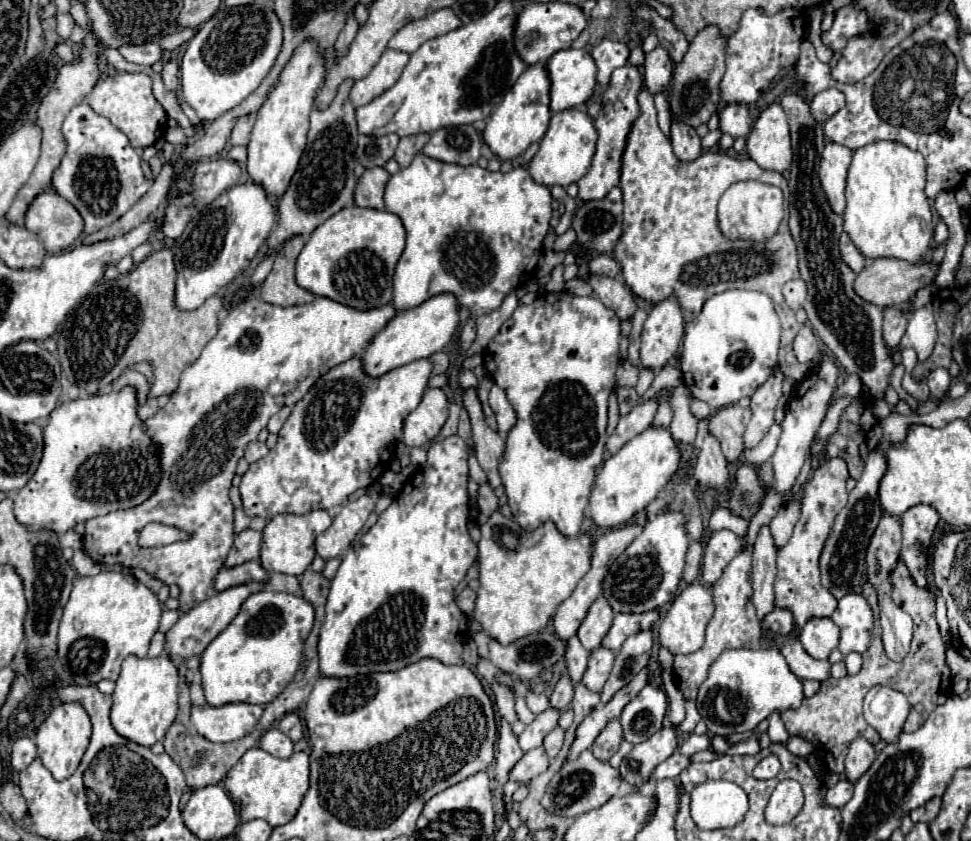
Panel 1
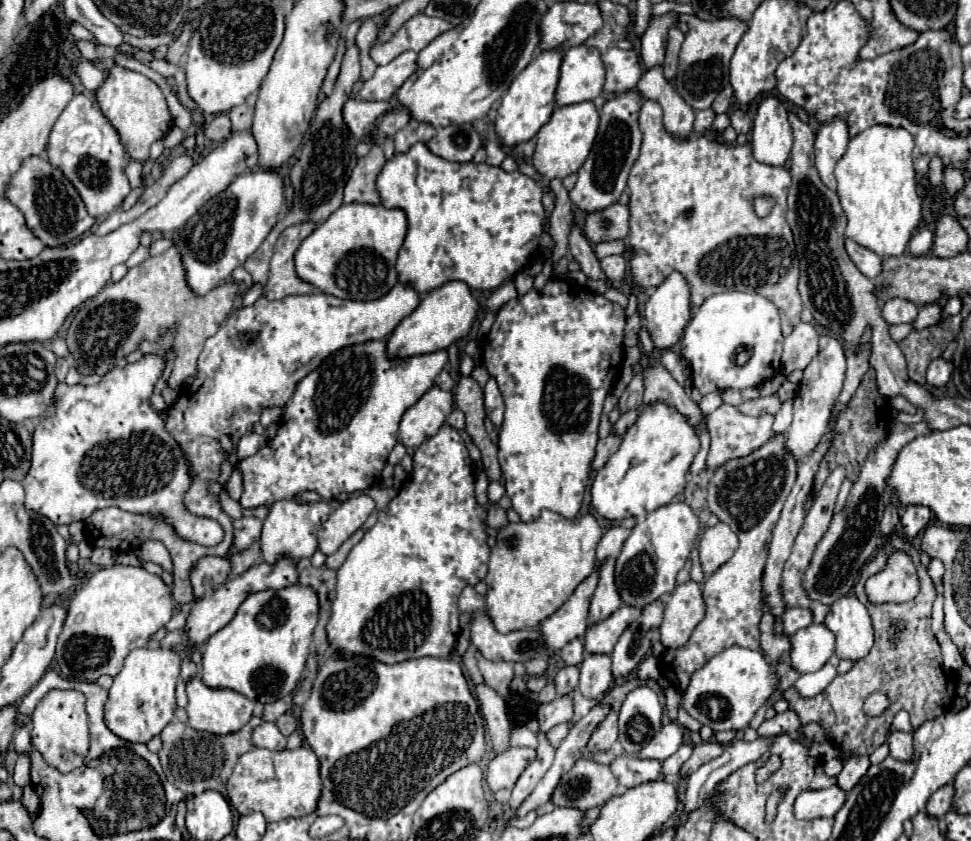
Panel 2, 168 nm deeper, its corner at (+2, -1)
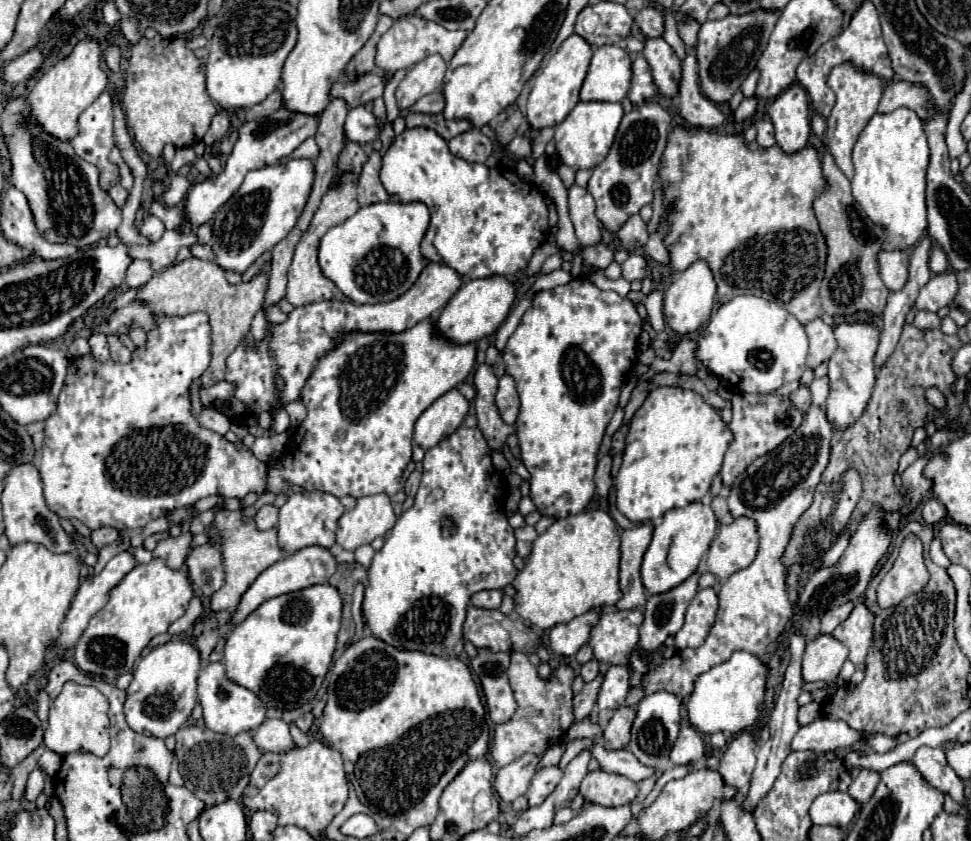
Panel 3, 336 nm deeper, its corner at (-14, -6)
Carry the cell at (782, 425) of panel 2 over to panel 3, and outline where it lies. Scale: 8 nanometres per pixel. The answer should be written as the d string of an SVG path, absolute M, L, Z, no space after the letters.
M820 378L820 380L814 380L812 386L810 386L810 394L812 394L812 404L814 406L822 406L826 396L828 396L828 378Z

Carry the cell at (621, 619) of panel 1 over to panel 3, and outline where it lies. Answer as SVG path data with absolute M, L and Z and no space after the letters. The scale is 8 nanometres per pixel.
M604 610L600 622L594 626L590 636L590 646L594 658L606 664L630 664L630 656L638 646L638 630L642 626L644 614L636 610Z

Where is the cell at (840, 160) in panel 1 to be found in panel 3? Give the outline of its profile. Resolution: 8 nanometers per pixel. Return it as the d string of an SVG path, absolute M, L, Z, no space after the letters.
M840 64L832 70L830 78L828 78L830 88L836 92L836 106L830 114L830 118L826 120L826 140L828 140L828 148L836 160L836 166L844 172L844 176L850 180L854 174L852 168L852 148L860 136L860 132L866 128L866 124L870 122L870 118L876 114L876 106L882 98L882 80L872 76L872 74L862 74L858 72L852 64Z

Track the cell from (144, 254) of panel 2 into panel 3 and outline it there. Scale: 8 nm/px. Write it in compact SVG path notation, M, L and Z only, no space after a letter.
M168 230L158 242L148 246L130 246L130 250L134 258L148 260L152 264L152 270L160 272L162 268L170 266L176 260L178 250L182 246L192 246L194 242L196 242L194 234L180 234L176 230Z

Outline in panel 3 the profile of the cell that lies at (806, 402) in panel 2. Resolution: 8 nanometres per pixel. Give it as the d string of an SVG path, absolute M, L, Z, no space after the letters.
M838 324L834 328L838 350L832 354L828 362L828 378L830 378L830 394L826 404L822 406L828 422L834 430L844 430L852 426L864 412L868 398L872 394L872 386L876 382L874 370L874 352L878 346L880 332L872 324Z

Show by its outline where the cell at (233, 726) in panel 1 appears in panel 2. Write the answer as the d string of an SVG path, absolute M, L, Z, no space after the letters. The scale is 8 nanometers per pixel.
M198 675L188 679L186 695L188 695L188 707L186 707L188 721L198 731L208 731L214 735L228 735L228 733L238 731L242 725L246 725L254 713L254 703L248 697L232 689L212 689L204 685Z

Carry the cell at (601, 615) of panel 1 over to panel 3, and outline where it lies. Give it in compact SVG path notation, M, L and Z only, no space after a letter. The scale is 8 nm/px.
M638 526L622 532L620 544L620 590L622 598L614 604L616 610L632 610L646 602L640 580L642 556L652 540L652 526Z

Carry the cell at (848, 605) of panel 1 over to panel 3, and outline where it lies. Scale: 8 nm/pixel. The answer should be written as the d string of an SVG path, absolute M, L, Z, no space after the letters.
M858 602L850 612L850 616L832 632L836 640L848 646L850 650L848 660L854 662L858 668L864 666L866 662L866 654L872 644L872 626L874 626L874 614L862 602Z

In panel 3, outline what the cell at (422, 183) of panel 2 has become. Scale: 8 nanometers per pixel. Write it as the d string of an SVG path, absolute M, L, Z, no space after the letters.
M428 128L404 130L394 138L388 154L384 156L384 166L380 170L380 180L390 194L392 202L408 204L422 202L430 210L430 226L422 240L422 256L428 262L446 264L456 270L464 280L490 278L490 276L512 276L524 270L534 256L536 248L546 240L548 232L548 208L542 192L534 184L524 184L514 172L494 170L486 164L470 164L462 158L450 154L448 144Z

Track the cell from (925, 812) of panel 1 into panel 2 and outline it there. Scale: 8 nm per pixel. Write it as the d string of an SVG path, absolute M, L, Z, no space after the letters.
M946 785L942 789L938 789L929 799L926 811L930 815L936 815L937 818L944 815L944 811L948 811L948 807L952 805L952 797L954 797L954 785Z

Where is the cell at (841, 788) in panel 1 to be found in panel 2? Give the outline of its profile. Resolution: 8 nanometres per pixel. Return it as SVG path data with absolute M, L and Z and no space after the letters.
M832 785L828 789L802 791L794 803L796 819L816 819L816 817L834 817L846 801L846 793Z

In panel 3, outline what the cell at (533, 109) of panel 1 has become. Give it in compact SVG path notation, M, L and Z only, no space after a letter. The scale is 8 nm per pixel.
M572 34L568 40L562 42L560 50L546 60L546 64L534 76L534 84L526 104L526 122L530 128L542 130L548 126L556 126L570 114L572 106L576 106L576 102L580 100L578 92L584 82L590 58L592 48L588 46L588 42L584 42L584 38L580 38L578 34Z

